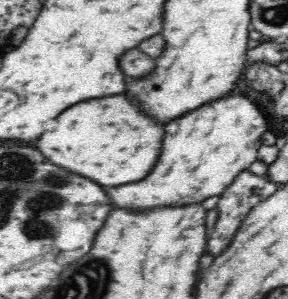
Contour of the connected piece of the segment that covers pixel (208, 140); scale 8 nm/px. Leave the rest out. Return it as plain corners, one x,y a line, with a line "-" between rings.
229,91
214,101
201,105
197,110
191,110
189,114
181,114
181,118
173,118
165,126
165,142
163,152
159,156
157,166
153,172
135,184
117,186
109,192
109,196
115,200
117,206
131,206
131,208
151,208
159,204
185,204
195,200
205,200
209,196
225,192
225,188
237,178
240,172
248,170
249,165
257,160
257,150
264,144
261,136
269,130
268,116
257,102
253,102
243,92

